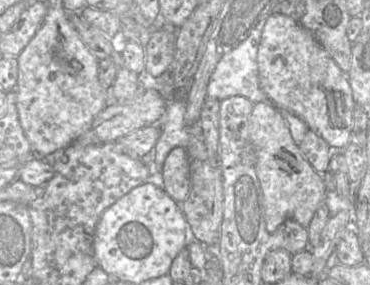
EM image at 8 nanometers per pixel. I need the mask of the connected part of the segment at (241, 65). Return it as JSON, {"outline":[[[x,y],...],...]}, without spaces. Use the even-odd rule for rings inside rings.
{"outline":[[[263,18],[245,41],[220,59],[209,80],[207,87],[208,98],[222,101],[232,96],[243,96],[252,103],[270,103],[259,86],[257,64],[258,48],[266,20],[267,18]]]}

